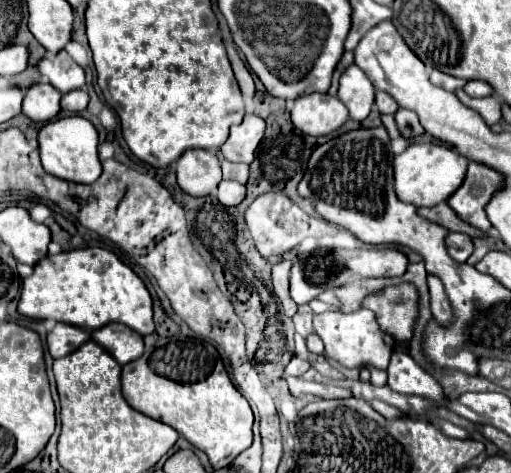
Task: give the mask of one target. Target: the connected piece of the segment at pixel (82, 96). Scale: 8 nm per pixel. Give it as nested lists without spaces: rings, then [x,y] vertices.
[[[75,89],[75,91],[69,91],[63,95],[61,99],[61,107],[71,111],[71,113],[81,113],[85,111],[89,105],[89,95],[85,89]]]

